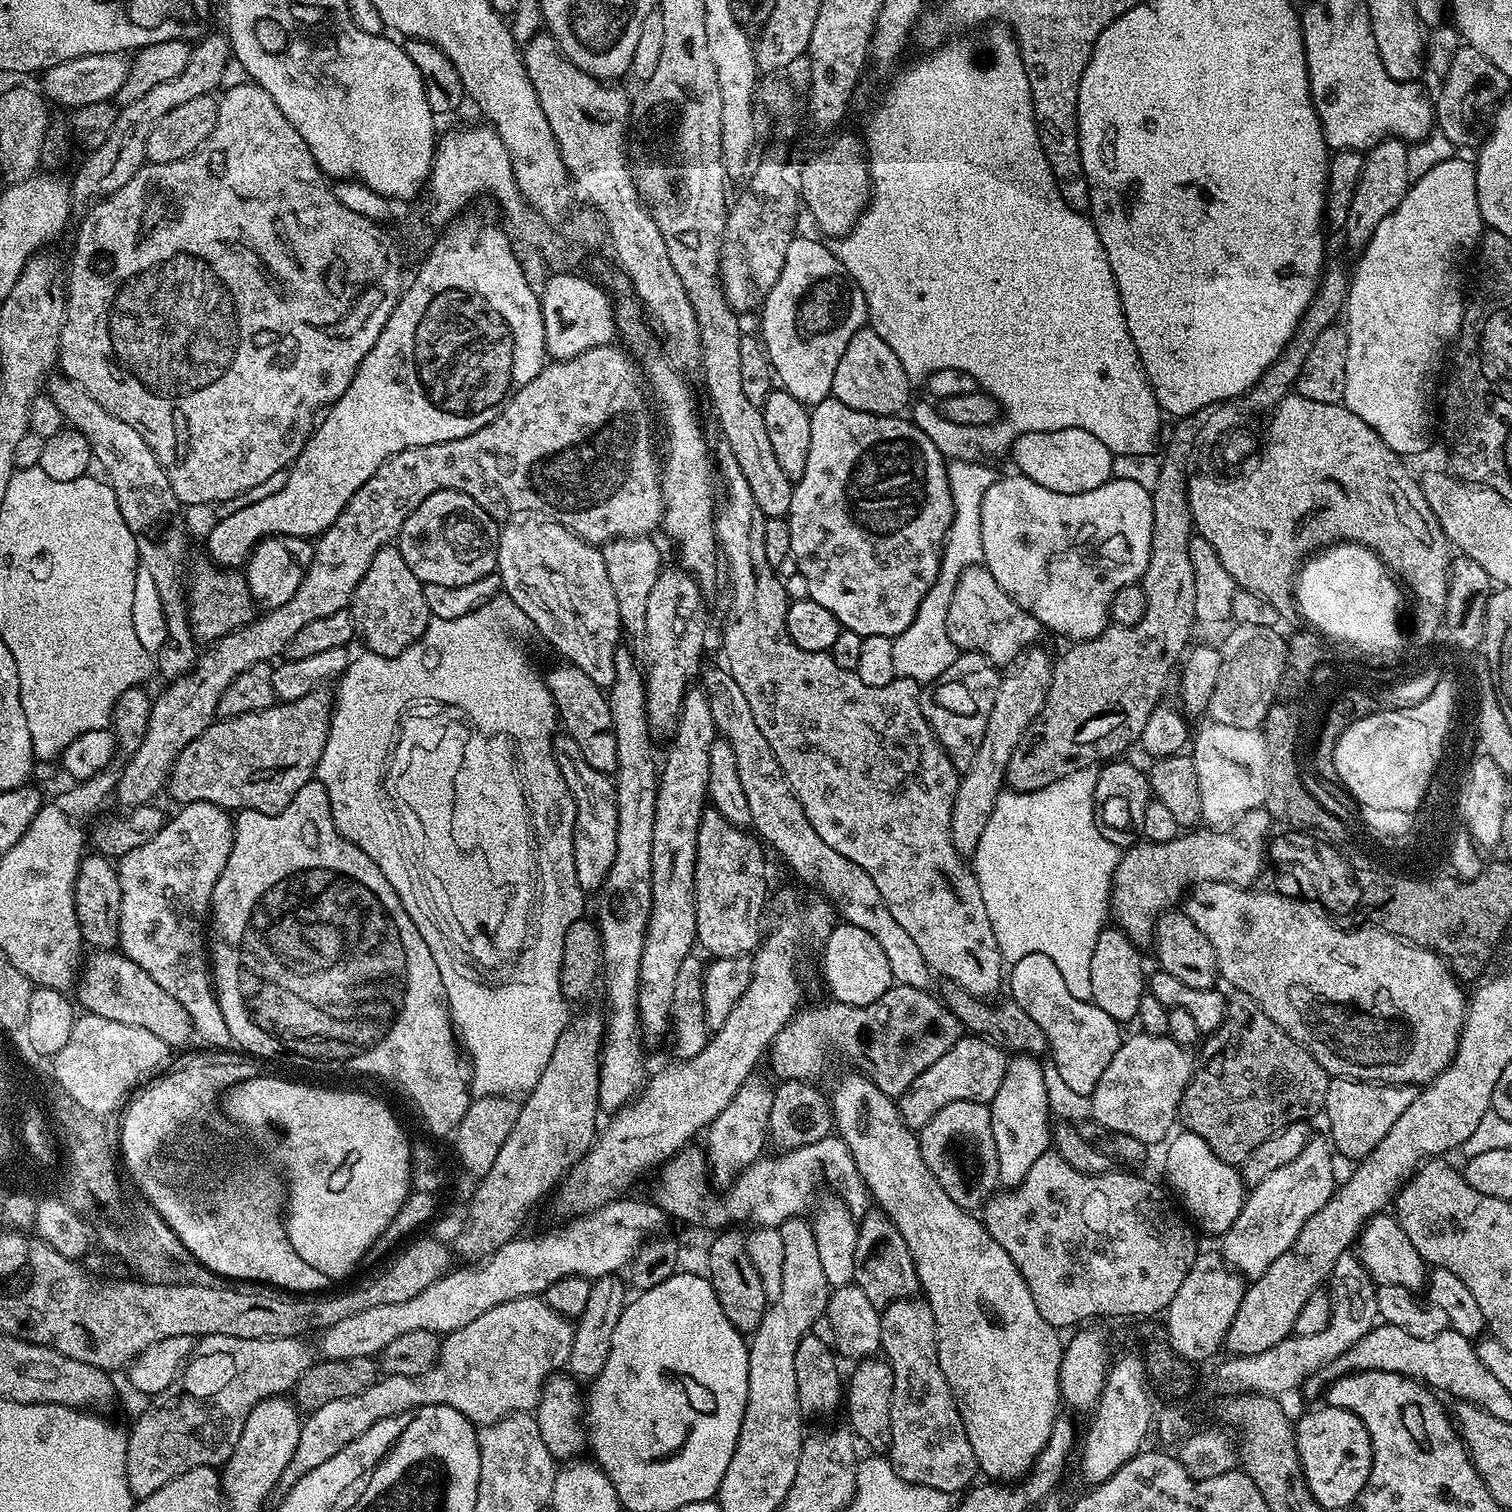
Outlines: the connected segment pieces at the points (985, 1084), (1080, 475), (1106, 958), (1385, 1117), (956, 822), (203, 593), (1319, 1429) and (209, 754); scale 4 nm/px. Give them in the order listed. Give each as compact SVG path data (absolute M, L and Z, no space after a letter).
M975 1034L961 1035L960 1041L934 1066L922 1070L914 1082L898 1097L900 1116L906 1122L906 1126L913 1130L919 1130L942 1110L942 1106L950 1106L950 1102L978 1102L991 1105L994 1094L998 1094L998 1086L1002 1086L1002 1078L1008 1069L1009 1057L1005 1049L983 1036Z
M1067 428L1049 432L1027 432L1015 440L1010 449L1010 460L1016 463L1015 471L1054 490L1058 494L1082 494L1098 490L1112 475L1112 452L1086 430Z
M1105 926L1098 934L1094 955L1090 958L1091 1001L1117 1022L1135 1021L1138 1006L1146 995L1146 971L1140 965L1141 949L1121 928Z
M1344 1076L1329 1079L1323 1115L1328 1115L1330 1144L1344 1156L1368 1156L1390 1134L1390 1126L1398 1122L1406 1106L1414 1102L1418 1088L1415 1084L1374 1084L1366 1080L1348 1080Z
M1029 646L1018 653L1016 659L1003 669L1004 677L1000 680L1000 689L990 700L988 721L984 736L975 745L972 765L960 778L958 794L954 798L954 810L950 820L954 850L968 858L978 846L978 838L982 838L982 830L986 830L986 822L990 822L990 810L994 810L996 797L1000 795L1006 784L1008 763L1014 750L1020 745L1024 733L1032 721L1044 709L1048 691L1052 685L1053 657L1047 656L1037 646Z
M211 562L203 563L196 564L193 568L191 565L186 580L188 621L197 641L215 642L257 619L258 605L252 599L247 579L239 571L225 570Z
M1321 1406L1295 1421L1296 1449L1310 1494L1326 1510L1351 1509L1372 1469L1372 1443L1366 1426L1350 1410Z
M326 689L311 691L302 698L281 701L264 711L251 712L213 721L190 745L186 746L172 765L166 790L179 805L206 801L227 812L258 810L267 816L281 813L294 795L315 777L318 762L329 737L334 698Z

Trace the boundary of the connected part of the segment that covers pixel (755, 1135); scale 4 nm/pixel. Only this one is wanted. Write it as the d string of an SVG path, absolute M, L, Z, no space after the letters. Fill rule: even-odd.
M757 1078L748 1079L734 1094L730 1106L714 1118L714 1122L708 1125L706 1137L708 1136L708 1148L706 1147L706 1159L710 1169L710 1180L720 1190L727 1189L735 1181L744 1169L761 1159L765 1151L766 1133L770 1122L770 1106L772 1105L773 1085Z

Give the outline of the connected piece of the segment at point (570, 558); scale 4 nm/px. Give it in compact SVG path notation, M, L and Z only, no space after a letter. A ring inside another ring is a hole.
M520 518L517 524L504 524L500 530L500 545L498 546L498 558L496 559L496 572L499 575L503 591L513 602L522 609L526 618L530 618L533 629L548 639L549 644L562 656L567 663L572 663L582 670L596 685L601 688L611 687L616 675L614 674L614 654L622 638L620 619L618 618L618 598L614 598L614 589L610 587L610 577L606 575L606 562L604 553L597 545L588 544L582 538L578 538L566 526L551 518Z

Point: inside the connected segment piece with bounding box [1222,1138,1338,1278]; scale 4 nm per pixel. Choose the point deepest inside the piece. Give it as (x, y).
(1273, 1214)

